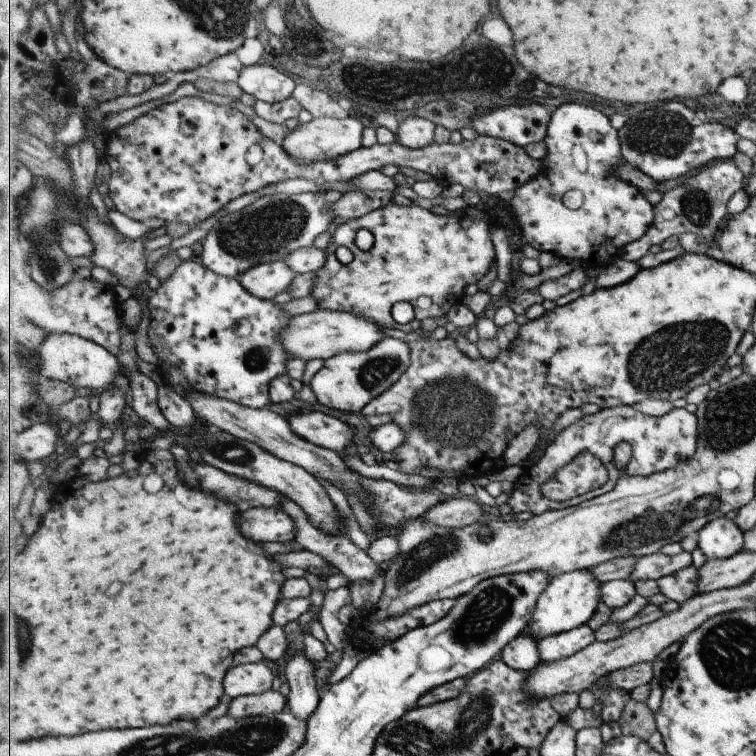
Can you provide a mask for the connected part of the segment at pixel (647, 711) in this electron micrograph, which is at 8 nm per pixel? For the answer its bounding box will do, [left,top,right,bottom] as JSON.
[617,698,658,741]

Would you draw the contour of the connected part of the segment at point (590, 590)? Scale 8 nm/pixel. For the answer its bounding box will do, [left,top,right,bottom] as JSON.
[528,569,603,640]

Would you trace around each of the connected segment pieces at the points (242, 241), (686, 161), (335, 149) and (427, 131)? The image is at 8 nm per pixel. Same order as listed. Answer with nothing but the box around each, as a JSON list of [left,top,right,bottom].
[[202,193,335,279],[618,102,742,182],[283,117,365,164],[396,118,435,148]]

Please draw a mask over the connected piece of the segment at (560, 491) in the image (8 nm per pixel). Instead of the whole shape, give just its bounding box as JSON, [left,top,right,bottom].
[541,452,609,500]

